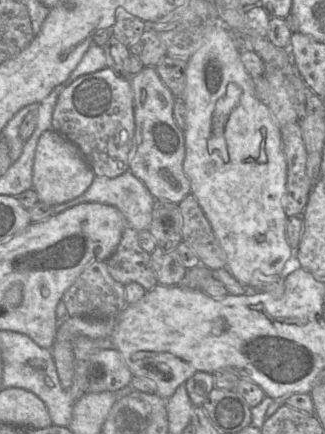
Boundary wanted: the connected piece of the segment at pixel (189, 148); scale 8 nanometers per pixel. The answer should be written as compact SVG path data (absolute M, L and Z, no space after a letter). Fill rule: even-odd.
M224 24L215 25L202 46L188 59L182 98L186 106L183 170L190 182L190 194L196 198L219 245L226 253L226 268L230 274L246 288L261 286L268 276L280 276L286 262L294 255L294 248L286 239L288 217L282 207L287 163L281 128L268 106L256 96L253 78L246 71L240 51ZM262 142L266 163L257 161Z

